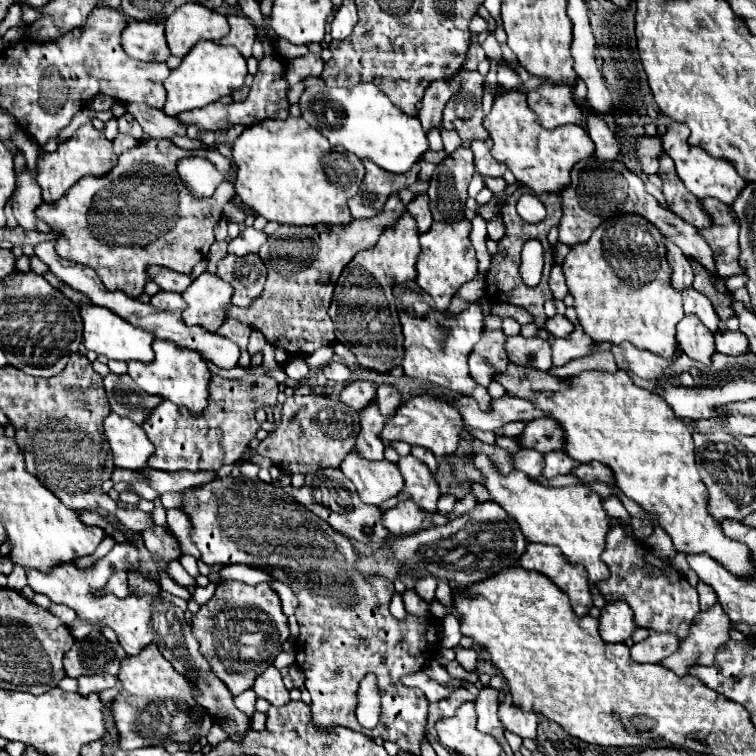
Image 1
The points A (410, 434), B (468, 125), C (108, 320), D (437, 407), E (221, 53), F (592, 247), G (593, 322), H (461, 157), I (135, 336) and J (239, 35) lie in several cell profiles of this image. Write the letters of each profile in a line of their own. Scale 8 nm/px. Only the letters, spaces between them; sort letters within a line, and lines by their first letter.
A D
B
C I
E
F G
H
J

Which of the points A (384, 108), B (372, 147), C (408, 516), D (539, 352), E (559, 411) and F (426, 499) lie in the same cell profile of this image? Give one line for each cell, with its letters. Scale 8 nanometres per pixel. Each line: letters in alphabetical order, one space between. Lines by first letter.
A B
C
D
E
F

